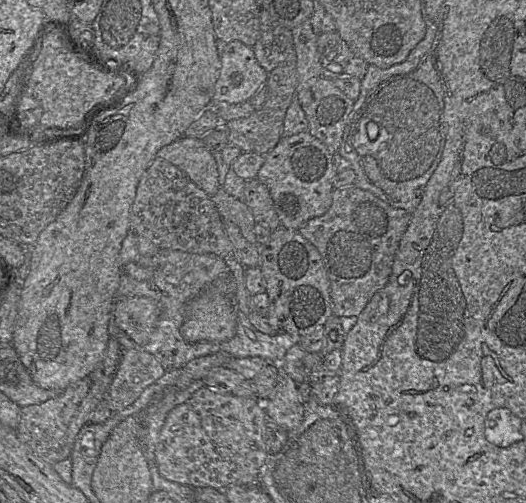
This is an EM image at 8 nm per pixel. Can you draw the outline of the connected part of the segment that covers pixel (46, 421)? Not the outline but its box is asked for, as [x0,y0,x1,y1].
[16,376,92,464]

